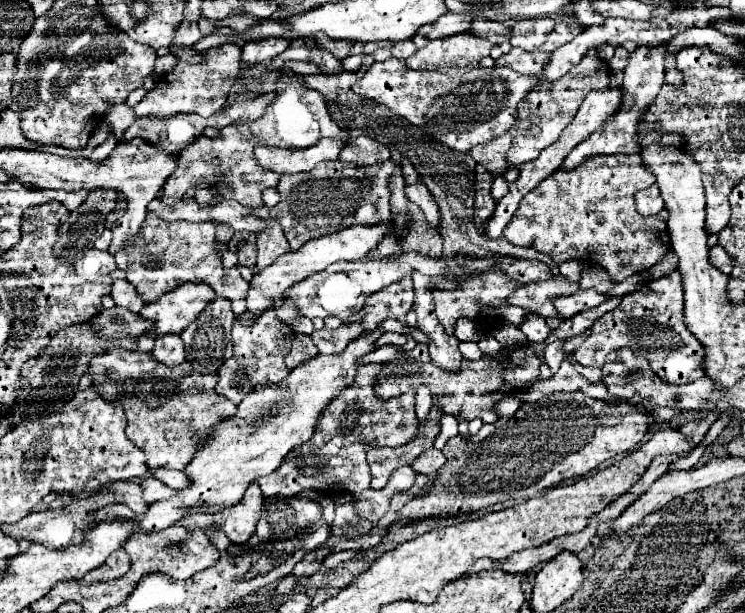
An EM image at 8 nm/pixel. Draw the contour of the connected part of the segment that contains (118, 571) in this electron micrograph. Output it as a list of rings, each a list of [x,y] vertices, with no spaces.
[[[117,549],[113,555],[107,557],[107,561],[99,567],[89,573],[87,573],[79,584],[90,584],[92,582],[111,581],[111,579],[119,579],[123,577],[127,571],[129,571],[129,565],[131,565],[131,559],[127,557],[127,553],[121,549]]]

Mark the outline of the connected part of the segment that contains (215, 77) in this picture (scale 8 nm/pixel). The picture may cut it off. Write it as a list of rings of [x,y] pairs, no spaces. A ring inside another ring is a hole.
[[[221,45],[215,49],[205,51],[207,61],[203,63],[185,63],[179,61],[173,69],[173,73],[165,75],[159,85],[149,91],[137,105],[135,105],[135,117],[169,117],[175,113],[197,113],[201,117],[211,117],[215,115],[225,99],[229,89],[235,83],[235,77],[239,75],[241,69],[241,49],[237,45]]]

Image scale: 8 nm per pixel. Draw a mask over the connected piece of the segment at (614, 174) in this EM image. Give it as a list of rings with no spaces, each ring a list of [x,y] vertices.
[[[595,155],[585,159],[573,171],[555,171],[547,181],[523,197],[515,217],[503,229],[503,237],[511,245],[531,247],[551,255],[557,263],[579,259],[603,267],[611,281],[621,283],[635,273],[643,273],[659,263],[671,249],[667,225],[659,217],[641,217],[635,211],[633,195],[655,183],[655,177],[645,169],[639,155]]]

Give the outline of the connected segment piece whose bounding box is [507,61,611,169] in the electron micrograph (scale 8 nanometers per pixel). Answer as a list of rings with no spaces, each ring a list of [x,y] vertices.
[[[581,63],[571,73],[563,75],[559,81],[551,84],[540,83],[533,88],[531,93],[523,101],[519,101],[517,119],[515,125],[509,129],[509,135],[513,137],[513,145],[507,151],[507,163],[509,167],[519,167],[521,163],[533,161],[539,157],[539,153],[555,143],[559,139],[559,133],[567,127],[567,123],[573,121],[579,105],[583,103],[583,97],[593,89],[607,89],[609,87],[609,75],[611,69],[605,63]]]

